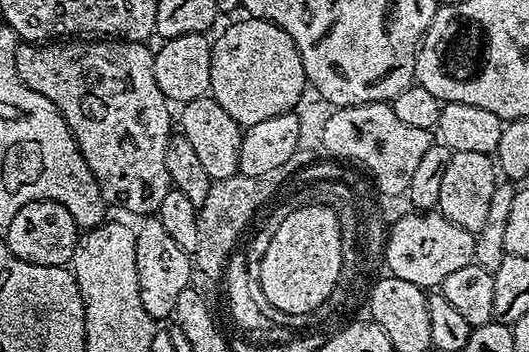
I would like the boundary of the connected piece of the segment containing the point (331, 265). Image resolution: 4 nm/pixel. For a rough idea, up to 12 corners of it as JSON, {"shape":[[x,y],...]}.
{"shape":[[328,207],[282,221],[258,293],[272,311],[307,314],[338,283],[342,248]]}

